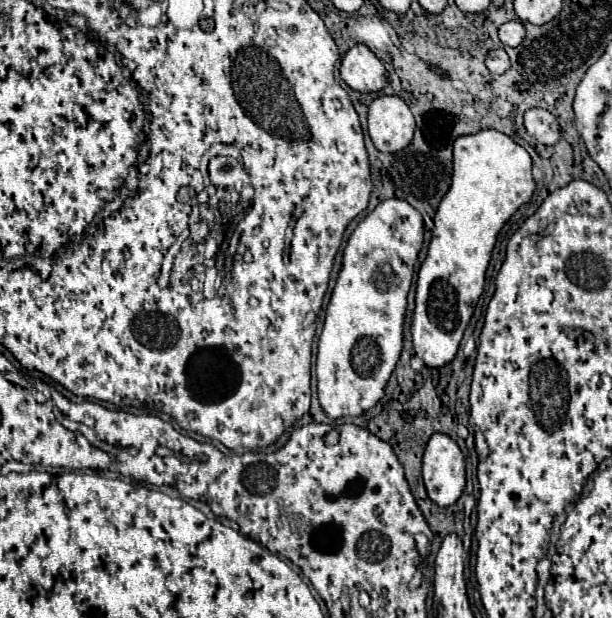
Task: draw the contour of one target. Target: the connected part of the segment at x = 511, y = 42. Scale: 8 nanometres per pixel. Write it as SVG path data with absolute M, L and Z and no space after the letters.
M508 21L508 23L504 23L498 33L500 33L500 41L504 45L508 45L508 47L518 47L522 43L524 35L526 35L524 25L520 21Z

